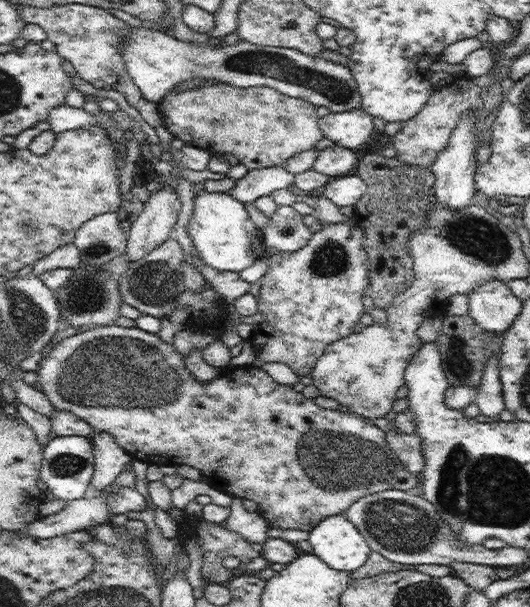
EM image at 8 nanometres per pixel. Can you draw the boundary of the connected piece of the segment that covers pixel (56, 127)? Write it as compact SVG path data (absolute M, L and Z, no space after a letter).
M69 103L60 104L54 108L48 118L46 118L52 130L57 134L69 129L78 129L86 125L96 125L102 128L117 128L116 123L112 121L110 113L102 111L100 115L88 115L82 108L76 108Z

